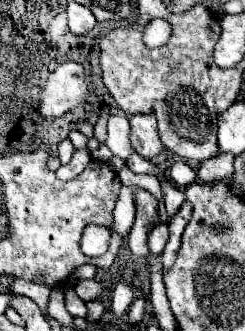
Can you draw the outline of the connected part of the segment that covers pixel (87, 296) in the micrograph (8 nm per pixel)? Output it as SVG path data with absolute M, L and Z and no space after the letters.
M78 280L78 284L72 286L72 290L86 302L86 300L94 300L102 296L102 284L96 280Z

